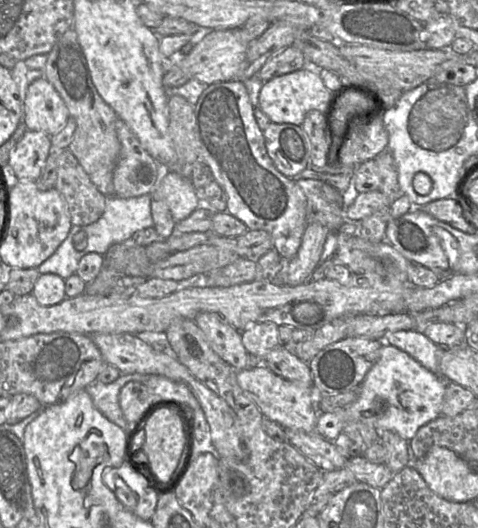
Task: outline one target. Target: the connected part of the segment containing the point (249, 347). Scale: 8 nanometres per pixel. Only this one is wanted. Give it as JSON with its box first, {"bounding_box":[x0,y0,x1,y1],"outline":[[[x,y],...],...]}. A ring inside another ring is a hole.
{"bounding_box":[241,322,280,359],"outline":[[[259,322],[241,331],[241,340],[247,353],[263,359],[273,348],[280,345],[277,327],[273,322]]]}

